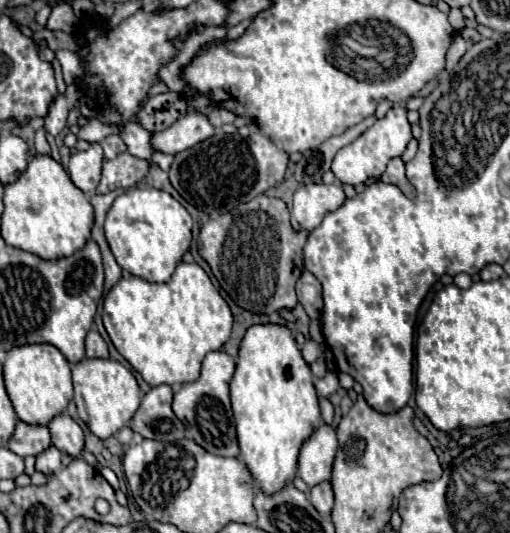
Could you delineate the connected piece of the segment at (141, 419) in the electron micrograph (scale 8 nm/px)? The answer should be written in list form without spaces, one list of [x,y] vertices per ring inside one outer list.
[[[170,385],[152,387],[142,397],[142,409],[130,419],[130,429],[138,431],[146,439],[156,439],[162,443],[176,443],[184,437],[184,425],[176,419],[172,407],[172,389]]]

